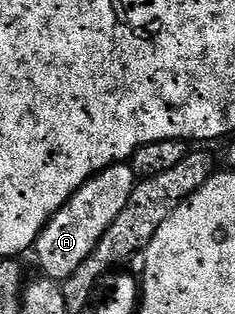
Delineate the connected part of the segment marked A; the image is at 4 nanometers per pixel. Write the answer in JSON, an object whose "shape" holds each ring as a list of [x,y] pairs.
{"shape":[[[129,164],[113,165],[98,173],[90,181],[85,181],[72,199],[68,201],[46,224],[44,231],[34,242],[33,252],[38,253],[38,265],[41,272],[51,281],[64,282],[90,255],[100,239],[112,223],[116,223],[116,215],[124,211],[128,199],[132,199],[132,191],[136,178]]]}

